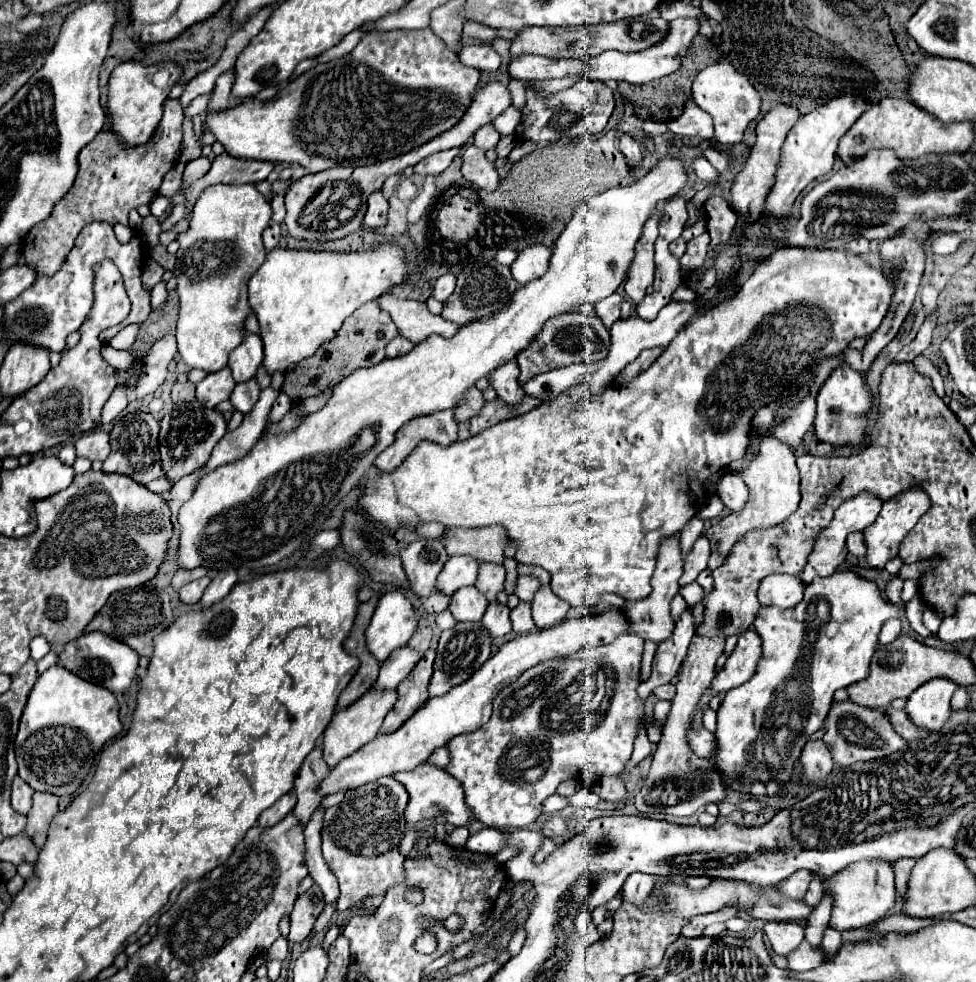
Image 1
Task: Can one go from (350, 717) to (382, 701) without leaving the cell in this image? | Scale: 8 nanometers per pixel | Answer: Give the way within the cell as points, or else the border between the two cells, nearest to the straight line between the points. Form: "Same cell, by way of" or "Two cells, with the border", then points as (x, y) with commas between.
Same cell, by way of (371, 717)

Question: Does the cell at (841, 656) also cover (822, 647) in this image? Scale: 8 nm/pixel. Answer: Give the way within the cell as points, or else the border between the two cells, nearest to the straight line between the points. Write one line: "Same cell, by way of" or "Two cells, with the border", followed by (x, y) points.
Same cell, by way of (833, 647)

